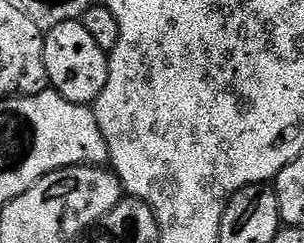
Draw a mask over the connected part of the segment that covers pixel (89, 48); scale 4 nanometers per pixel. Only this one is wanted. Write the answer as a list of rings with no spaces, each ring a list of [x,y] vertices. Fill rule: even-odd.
[[[83,21],[63,22],[44,35],[44,63],[51,89],[66,100],[95,103],[108,83],[108,54],[86,32]]]

